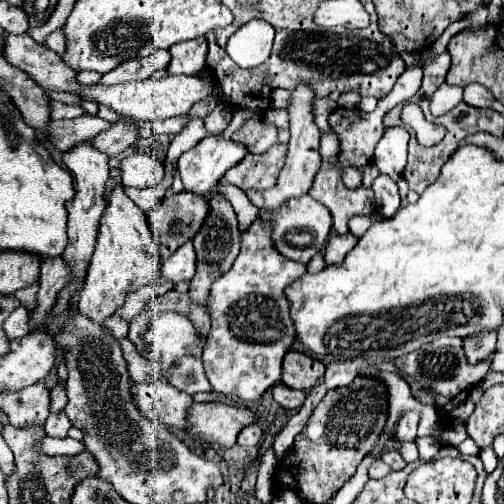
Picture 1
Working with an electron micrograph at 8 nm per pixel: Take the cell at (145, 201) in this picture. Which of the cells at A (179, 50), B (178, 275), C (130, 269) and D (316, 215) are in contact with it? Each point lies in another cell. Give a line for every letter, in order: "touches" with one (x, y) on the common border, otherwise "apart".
A: apart
B: apart
C: touches (133, 201)
D: apart

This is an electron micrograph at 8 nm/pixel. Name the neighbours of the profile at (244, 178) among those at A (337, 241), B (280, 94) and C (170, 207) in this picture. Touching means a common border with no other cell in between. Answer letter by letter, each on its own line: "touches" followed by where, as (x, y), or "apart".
A: apart
B: apart
C: apart

